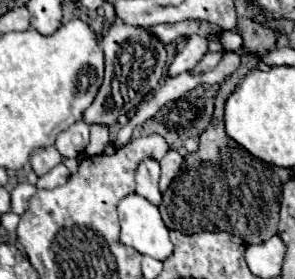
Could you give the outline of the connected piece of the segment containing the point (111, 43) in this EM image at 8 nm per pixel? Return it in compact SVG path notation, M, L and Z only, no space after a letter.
M127 23L113 25L113 29L101 39L101 49L105 53L105 79L95 101L85 111L83 121L115 125L119 113L129 113L155 87L159 87L167 67L167 51L165 45L159 43L149 31Z

